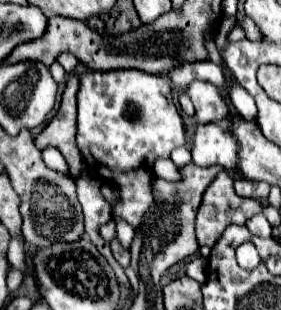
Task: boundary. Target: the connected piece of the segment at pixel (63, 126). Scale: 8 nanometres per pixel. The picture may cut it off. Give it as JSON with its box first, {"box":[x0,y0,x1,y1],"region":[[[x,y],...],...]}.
{"box":[34,75,84,175],"region":[[[74,75],[66,81],[60,109],[52,117],[52,121],[46,125],[46,129],[34,139],[34,145],[38,149],[56,147],[66,157],[72,171],[76,171],[76,175],[78,175],[84,169],[84,161],[82,161],[82,155],[76,149],[76,141],[74,141],[74,135],[76,135],[76,91],[78,91],[78,75]]]}

